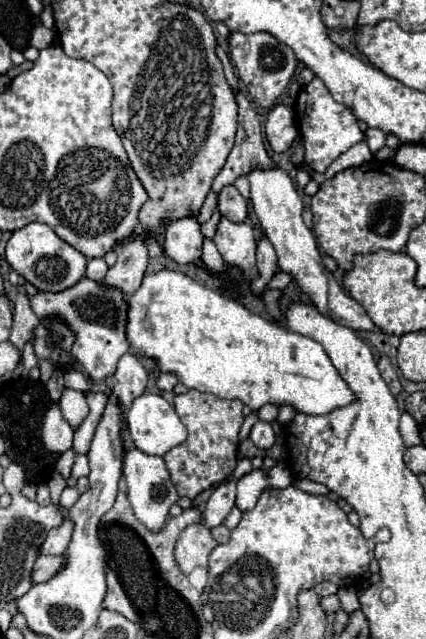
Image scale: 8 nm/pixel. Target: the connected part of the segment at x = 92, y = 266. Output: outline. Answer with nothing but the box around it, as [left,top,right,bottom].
[87,258,109,282]

